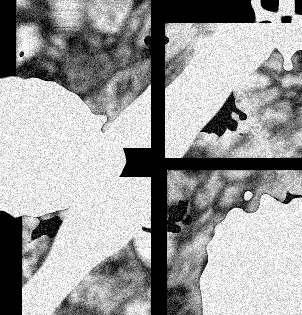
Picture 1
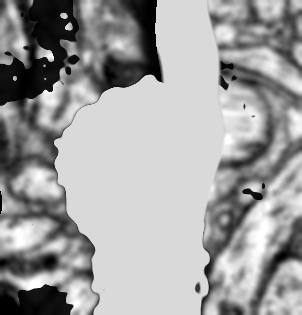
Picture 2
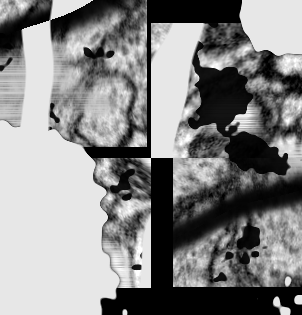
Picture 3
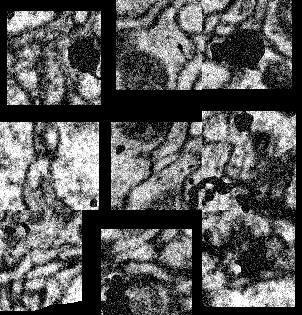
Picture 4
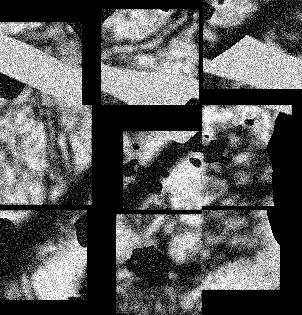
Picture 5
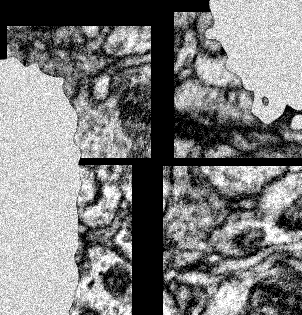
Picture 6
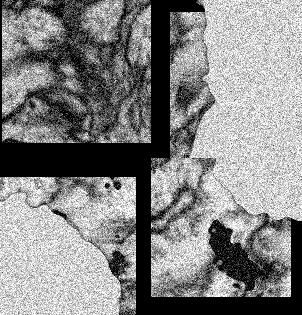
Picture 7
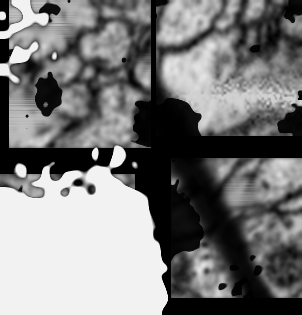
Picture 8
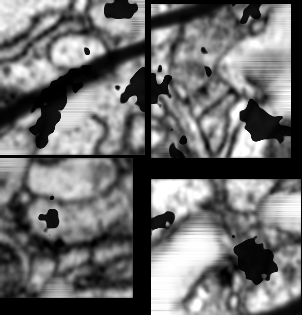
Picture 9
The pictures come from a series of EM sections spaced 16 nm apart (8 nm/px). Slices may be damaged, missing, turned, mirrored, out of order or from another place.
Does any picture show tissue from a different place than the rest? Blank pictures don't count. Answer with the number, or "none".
2

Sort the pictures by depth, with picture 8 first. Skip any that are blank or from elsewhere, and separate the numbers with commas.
8, 9, 1, 7, 3, 6, 5, 4

